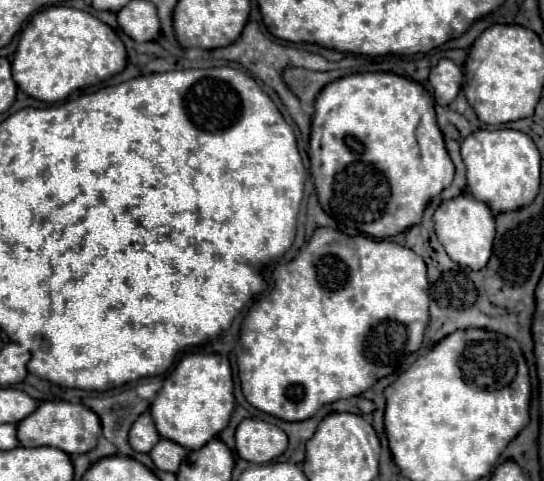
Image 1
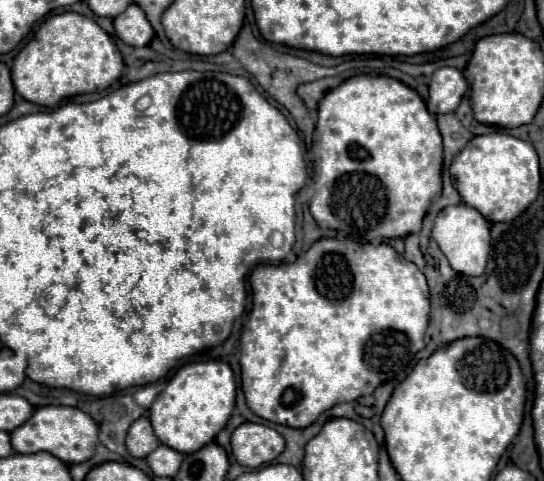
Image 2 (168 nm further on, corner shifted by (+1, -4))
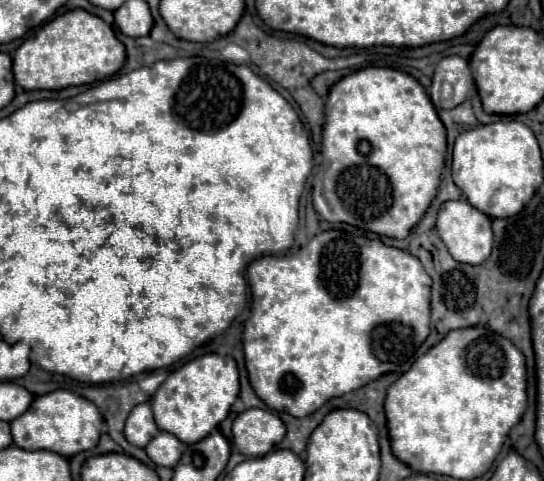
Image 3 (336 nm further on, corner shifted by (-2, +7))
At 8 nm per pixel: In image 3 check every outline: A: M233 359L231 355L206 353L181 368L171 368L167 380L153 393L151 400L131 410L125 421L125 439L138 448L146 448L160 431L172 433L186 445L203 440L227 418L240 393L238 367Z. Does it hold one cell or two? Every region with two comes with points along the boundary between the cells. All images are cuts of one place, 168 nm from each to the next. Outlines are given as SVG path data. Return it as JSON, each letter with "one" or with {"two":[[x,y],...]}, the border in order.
{"A":{"two":[[150,401],[149,404],[153,418],[160,430]]}}

